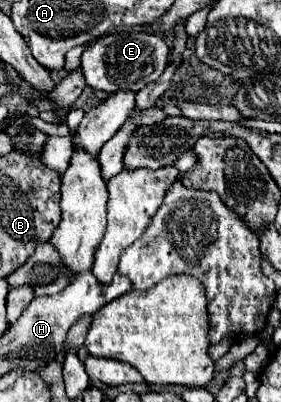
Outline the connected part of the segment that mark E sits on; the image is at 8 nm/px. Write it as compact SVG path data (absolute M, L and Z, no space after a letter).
M125 29L125 31L111 31L105 37L89 43L81 55L81 71L87 85L95 91L117 93L117 91L133 91L137 93L147 83L157 81L167 63L169 63L169 47L167 43L149 33L149 29Z

